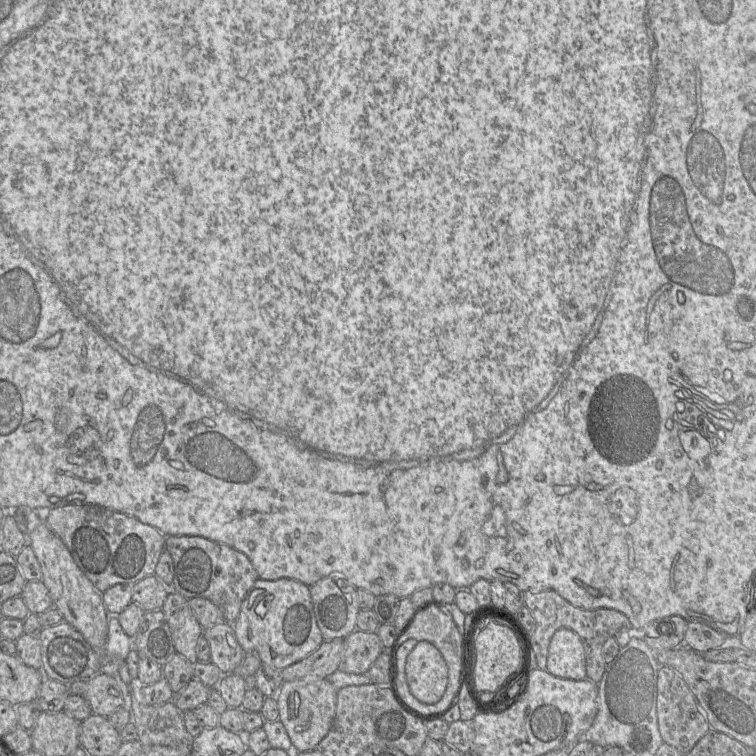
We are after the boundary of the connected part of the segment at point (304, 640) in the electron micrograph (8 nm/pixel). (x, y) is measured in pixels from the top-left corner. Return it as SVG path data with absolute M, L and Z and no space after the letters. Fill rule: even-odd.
M258 578L242 601L233 627L246 653L256 653L263 665L280 670L304 659L324 641L316 622L310 586L289 578Z

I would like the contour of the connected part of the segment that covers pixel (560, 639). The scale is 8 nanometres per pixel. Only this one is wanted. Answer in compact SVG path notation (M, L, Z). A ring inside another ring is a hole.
M568 628L554 633L548 649L546 671L563 679L587 678L585 650L577 633Z

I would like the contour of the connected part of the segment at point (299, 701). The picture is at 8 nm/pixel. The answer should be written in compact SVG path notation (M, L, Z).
M326 678L283 682L277 696L279 720L292 742L293 752L311 751L329 732L336 711L338 689Z

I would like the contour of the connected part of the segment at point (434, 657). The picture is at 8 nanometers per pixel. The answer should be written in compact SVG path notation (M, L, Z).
M418 641L406 659L406 679L411 694L424 704L435 704L444 695L448 666L441 652L428 641Z

